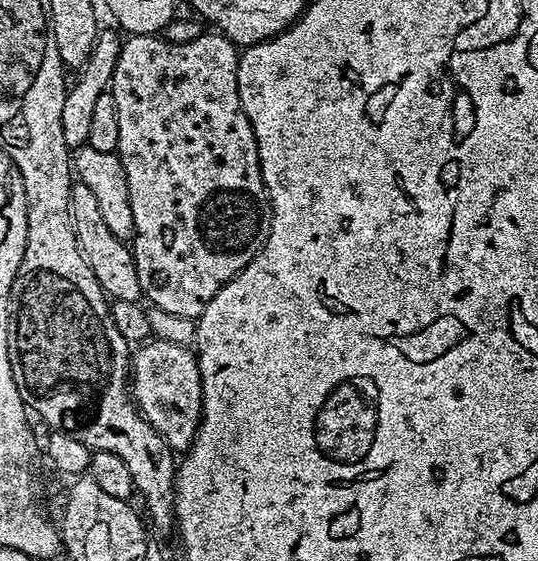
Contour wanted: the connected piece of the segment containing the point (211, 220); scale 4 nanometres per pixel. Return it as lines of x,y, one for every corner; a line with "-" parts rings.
203,31
199,38
191,42
173,42
166,36
149,33
131,35
122,42
120,54
117,55
117,69
112,73
109,91
113,95
113,100
117,102
117,123
123,128
117,152
125,167
125,179
129,179
129,203
133,203
133,223
135,224
133,238
135,257
131,254
132,246
126,241
117,239
117,235
109,231
105,218
101,216
93,191
89,191
89,187
78,183
71,186
71,222
73,231
77,235
79,250
89,263
89,271
97,275
97,283
111,301
139,301
144,293
151,300
150,304
154,308
173,311
173,315
185,315
198,319
213,299
213,295
217,295
217,291
221,291
225,283
232,281
261,252
263,245
267,242
267,236
271,230
269,198
259,166
259,148
255,132
245,115
237,91
239,55
240,50
236,42
218,31

